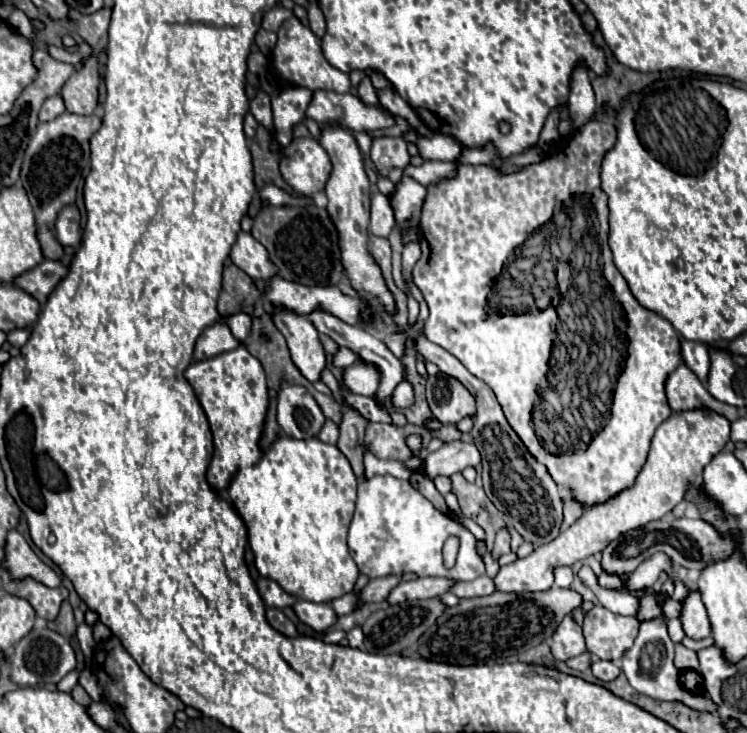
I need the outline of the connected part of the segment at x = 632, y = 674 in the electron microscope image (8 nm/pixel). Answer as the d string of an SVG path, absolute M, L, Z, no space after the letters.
M660 617L660 621L642 621L640 633L632 645L632 649L626 651L622 657L622 671L628 677L628 683L642 695L652 697L654 701L678 701L688 705L694 711L706 711L716 715L716 705L708 701L708 697L700 697L690 693L680 685L678 669L674 667L674 643L668 637L668 617Z

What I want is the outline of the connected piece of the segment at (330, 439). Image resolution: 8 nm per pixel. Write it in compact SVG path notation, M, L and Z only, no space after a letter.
M326 421L326 425L322 427L322 431L320 431L320 435L318 435L318 439L320 441L324 441L324 443L330 443L330 445L336 445L336 441L338 441L338 427L332 423L332 421Z

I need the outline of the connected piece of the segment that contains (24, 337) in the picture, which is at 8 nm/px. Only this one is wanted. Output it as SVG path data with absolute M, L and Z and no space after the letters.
M31 328L15 329L14 331L8 333L7 340L12 346L21 348L27 343L30 331Z

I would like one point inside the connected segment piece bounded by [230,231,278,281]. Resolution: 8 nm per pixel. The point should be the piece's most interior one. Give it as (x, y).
(249, 254)

